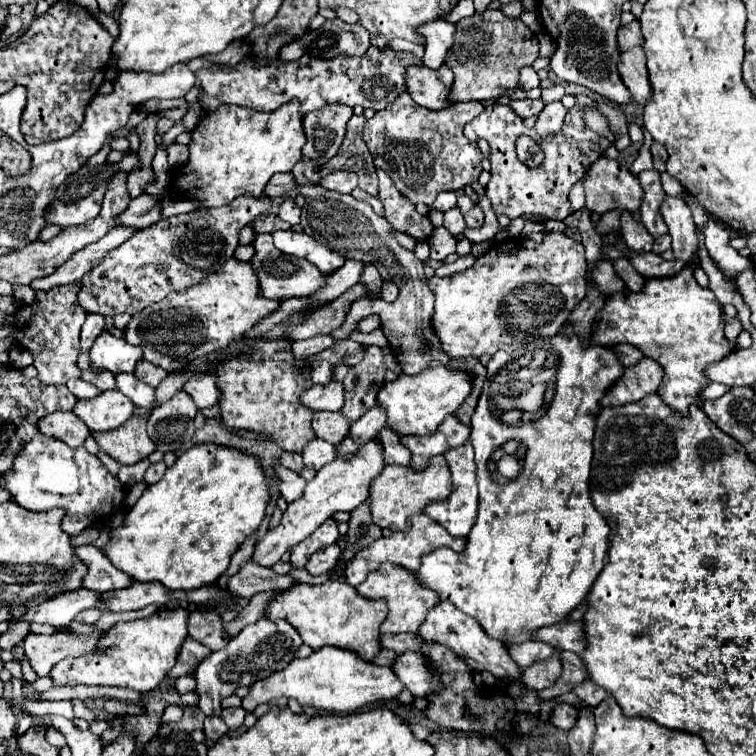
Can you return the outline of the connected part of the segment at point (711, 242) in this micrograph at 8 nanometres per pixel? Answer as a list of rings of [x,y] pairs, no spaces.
[[[715,218],[707,220],[707,224],[703,228],[703,236],[705,236],[705,246],[707,246],[713,262],[733,280],[737,278],[737,274],[745,272],[745,268],[751,266],[749,258],[743,258],[737,250],[733,250],[729,246],[731,230],[727,226],[723,226],[721,222],[717,222]]]

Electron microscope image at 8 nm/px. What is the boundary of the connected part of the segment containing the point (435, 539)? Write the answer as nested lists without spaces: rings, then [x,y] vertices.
[[[417,514],[411,518],[409,530],[393,532],[389,538],[381,538],[381,540],[369,544],[367,548],[359,550],[353,556],[353,560],[345,566],[345,576],[351,586],[359,586],[363,582],[363,578],[367,576],[367,572],[373,572],[383,562],[391,562],[391,564],[397,564],[397,566],[403,566],[409,570],[417,570],[421,566],[423,554],[433,552],[437,548],[451,548],[455,552],[461,552],[463,546],[465,546],[465,540],[453,540],[453,536],[449,536],[439,524],[433,524],[433,520],[429,520],[425,514]]]

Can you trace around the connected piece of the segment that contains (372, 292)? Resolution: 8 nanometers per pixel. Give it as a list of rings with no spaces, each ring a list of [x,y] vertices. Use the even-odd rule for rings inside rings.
[[[367,264],[365,272],[363,272],[363,276],[361,276],[361,282],[363,282],[363,284],[369,284],[369,298],[375,300],[377,294],[379,294],[379,290],[381,290],[383,280],[381,280],[381,274],[377,272],[377,268],[375,268],[373,264]]]

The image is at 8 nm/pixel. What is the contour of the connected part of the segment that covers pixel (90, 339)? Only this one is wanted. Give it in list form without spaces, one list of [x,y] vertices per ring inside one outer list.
[[[87,314],[87,320],[81,328],[81,350],[89,350],[95,342],[95,338],[105,330],[105,318],[97,314]]]

